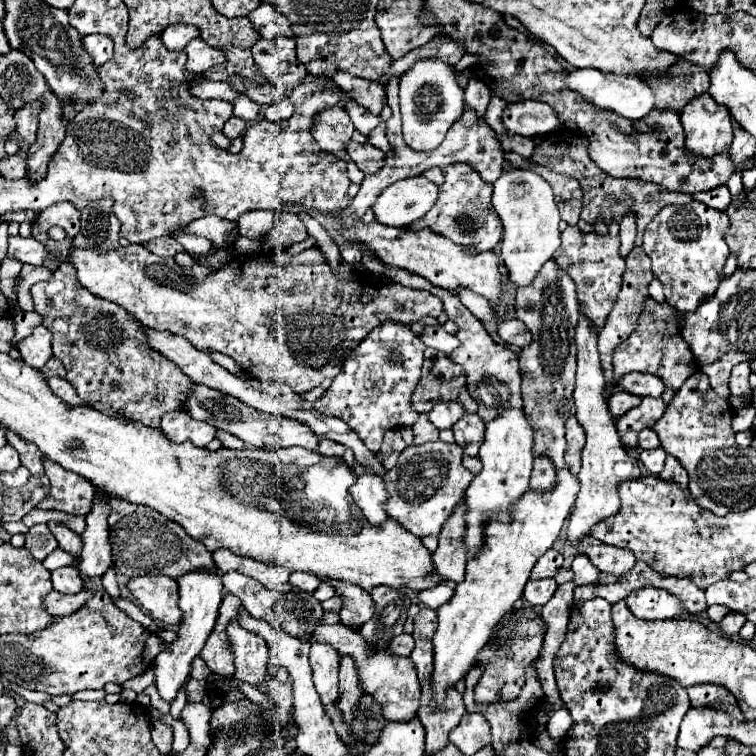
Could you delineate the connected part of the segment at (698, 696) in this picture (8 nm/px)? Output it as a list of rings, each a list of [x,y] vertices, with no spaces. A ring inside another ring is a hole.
[[[699,684],[699,686],[687,688],[687,694],[691,698],[691,706],[695,706],[695,708],[701,708],[701,706],[719,708],[719,710],[727,712],[729,716],[739,716],[741,718],[739,704],[737,704],[731,692],[727,692],[723,686]]]

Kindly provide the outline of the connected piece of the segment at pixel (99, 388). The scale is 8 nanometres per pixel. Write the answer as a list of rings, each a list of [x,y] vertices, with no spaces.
[[[59,264],[51,280],[33,284],[31,296],[35,302],[35,312],[43,318],[43,326],[53,332],[53,356],[65,364],[67,380],[71,380],[71,384],[77,388],[83,404],[97,408],[103,414],[123,412],[127,418],[153,428],[159,426],[163,414],[183,410],[187,406],[187,396],[193,392],[193,380],[183,376],[177,364],[171,364],[171,360],[159,356],[159,352],[143,344],[143,332],[139,332],[143,324],[129,316],[123,306],[101,300],[99,296],[91,296],[91,292],[79,286],[75,280],[75,268],[71,264]]]

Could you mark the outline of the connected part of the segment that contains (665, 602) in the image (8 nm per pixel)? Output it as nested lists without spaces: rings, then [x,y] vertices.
[[[657,588],[635,590],[625,598],[625,602],[631,612],[643,620],[679,618],[683,608],[683,604],[679,604],[679,596],[671,596],[671,592],[663,592]]]

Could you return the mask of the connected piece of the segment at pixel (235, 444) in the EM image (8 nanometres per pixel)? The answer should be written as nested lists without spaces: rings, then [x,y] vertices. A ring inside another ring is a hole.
[[[223,430],[217,432],[217,438],[221,440],[221,444],[223,444],[225,448],[243,448],[243,446],[245,446],[243,440],[239,440],[237,436],[231,436],[229,432],[223,432]]]

